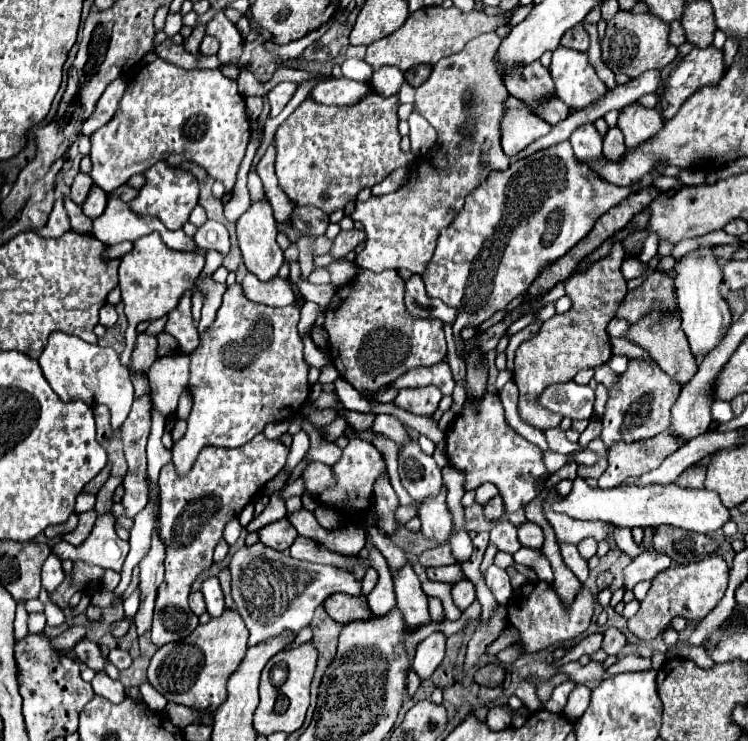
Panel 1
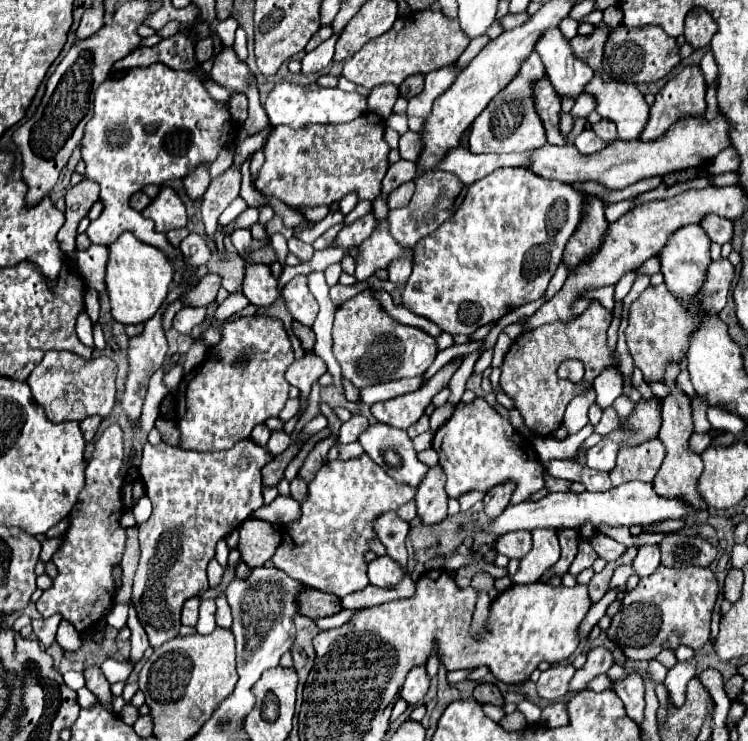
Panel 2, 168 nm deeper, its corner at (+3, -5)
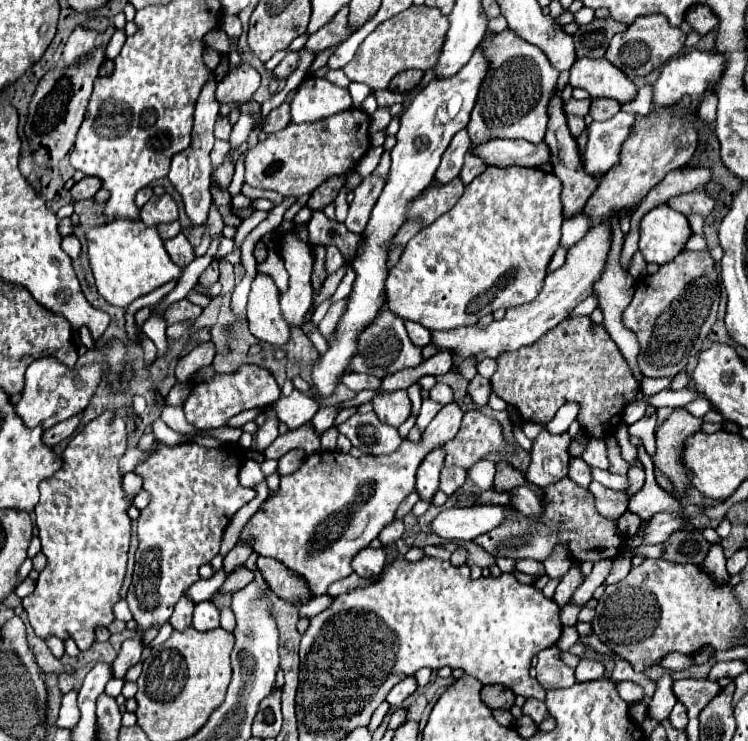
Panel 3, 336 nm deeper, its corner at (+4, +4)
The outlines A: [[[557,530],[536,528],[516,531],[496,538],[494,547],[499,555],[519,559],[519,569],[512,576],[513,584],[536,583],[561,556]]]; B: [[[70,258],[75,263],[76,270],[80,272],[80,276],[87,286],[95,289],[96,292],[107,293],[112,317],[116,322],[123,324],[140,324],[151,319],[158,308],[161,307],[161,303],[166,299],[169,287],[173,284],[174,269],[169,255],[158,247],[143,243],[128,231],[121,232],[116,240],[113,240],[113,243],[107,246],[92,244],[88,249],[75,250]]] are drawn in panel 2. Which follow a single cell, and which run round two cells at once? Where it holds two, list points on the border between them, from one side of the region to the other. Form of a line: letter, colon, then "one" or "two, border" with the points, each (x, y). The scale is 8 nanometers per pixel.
A: two, border (531, 532), (531, 549), (520, 560)
B: two, border (107, 246), (107, 260), (104, 263), (105, 291)

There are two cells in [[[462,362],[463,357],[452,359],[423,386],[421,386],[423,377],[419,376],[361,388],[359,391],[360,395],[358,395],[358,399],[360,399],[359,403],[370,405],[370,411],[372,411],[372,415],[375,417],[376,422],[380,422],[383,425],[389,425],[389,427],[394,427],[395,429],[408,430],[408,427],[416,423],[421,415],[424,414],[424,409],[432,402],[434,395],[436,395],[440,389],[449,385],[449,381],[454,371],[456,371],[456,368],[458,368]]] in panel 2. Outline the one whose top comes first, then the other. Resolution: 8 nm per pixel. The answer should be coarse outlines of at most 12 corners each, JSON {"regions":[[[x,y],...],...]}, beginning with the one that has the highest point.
{"regions":[[[463,357],[452,359],[425,385],[372,404],[376,422],[408,430]],[[419,376],[361,388],[359,403],[372,406],[420,389]]]}

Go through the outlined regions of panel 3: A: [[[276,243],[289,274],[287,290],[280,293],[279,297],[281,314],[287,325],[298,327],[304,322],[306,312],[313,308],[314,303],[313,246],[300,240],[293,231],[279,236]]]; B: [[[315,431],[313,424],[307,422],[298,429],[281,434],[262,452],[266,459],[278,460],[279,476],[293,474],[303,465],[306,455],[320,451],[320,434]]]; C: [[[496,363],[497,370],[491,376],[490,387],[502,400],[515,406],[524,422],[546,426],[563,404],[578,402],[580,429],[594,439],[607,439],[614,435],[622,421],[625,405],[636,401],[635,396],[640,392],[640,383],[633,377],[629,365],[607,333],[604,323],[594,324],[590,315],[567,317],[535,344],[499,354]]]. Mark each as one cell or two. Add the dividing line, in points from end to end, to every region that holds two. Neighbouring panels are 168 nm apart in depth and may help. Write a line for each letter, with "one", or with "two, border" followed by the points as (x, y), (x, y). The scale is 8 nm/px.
A: one
B: two, border (306, 454), (300, 448), (292, 448), (278, 461)
C: one

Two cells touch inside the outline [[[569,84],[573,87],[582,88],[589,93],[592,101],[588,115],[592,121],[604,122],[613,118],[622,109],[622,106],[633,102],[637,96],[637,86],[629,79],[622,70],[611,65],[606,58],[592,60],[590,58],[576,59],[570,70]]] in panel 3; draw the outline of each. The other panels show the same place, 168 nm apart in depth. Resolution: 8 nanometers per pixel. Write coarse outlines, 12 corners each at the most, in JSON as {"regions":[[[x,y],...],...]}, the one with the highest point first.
{"regions":[[[606,58],[576,59],[569,84],[626,106],[637,86]],[[609,98],[591,101],[588,115],[604,122],[622,109]]]}

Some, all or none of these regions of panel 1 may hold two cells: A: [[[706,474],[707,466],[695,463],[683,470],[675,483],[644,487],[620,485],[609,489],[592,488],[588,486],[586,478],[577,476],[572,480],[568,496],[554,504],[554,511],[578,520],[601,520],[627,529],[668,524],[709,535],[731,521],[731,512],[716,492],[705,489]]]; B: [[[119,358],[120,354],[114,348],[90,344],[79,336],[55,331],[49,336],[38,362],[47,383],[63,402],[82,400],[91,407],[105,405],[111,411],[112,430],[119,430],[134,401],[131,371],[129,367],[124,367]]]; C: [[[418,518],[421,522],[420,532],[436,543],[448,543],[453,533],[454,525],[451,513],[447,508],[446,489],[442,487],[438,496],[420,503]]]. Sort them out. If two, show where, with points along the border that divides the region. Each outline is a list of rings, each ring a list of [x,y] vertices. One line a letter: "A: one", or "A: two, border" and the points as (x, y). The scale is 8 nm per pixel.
A: two, border (674, 484), (683, 488), (687, 486), (691, 488), (703, 487)
B: one
C: one

